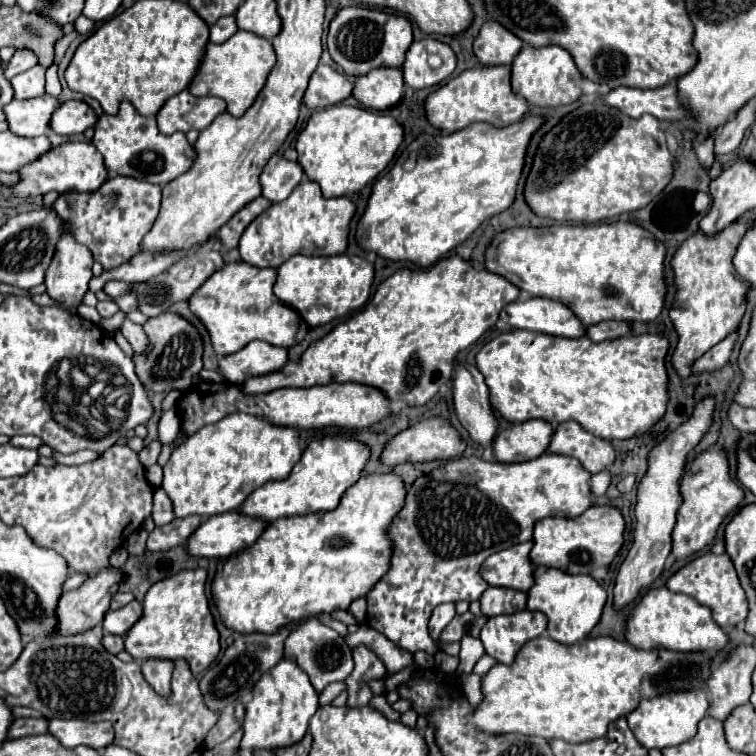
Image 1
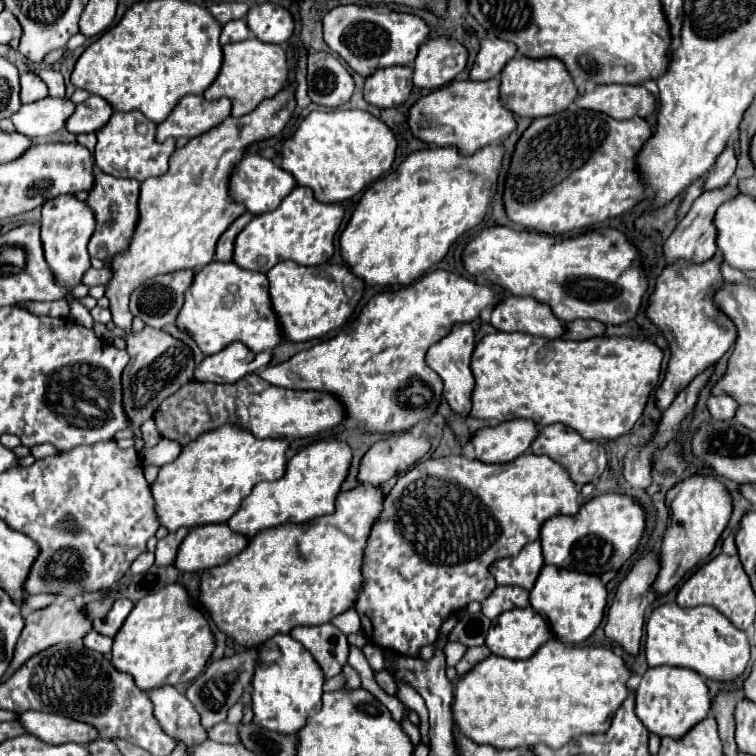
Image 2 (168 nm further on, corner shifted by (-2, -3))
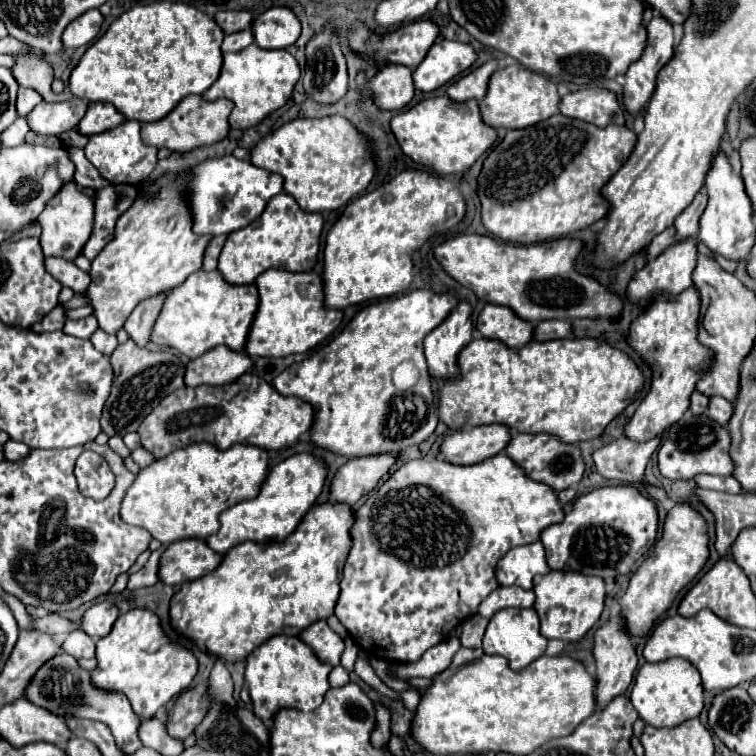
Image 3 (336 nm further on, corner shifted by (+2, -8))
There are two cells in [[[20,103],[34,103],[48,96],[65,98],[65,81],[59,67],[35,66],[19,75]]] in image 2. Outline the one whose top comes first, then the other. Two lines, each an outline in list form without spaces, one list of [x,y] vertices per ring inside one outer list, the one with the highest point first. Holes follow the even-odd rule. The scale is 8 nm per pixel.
[[[35,66],[32,72],[37,73],[46,83],[49,89],[49,96],[65,98],[65,81],[59,67]]]
[[[32,71],[24,72],[19,75],[20,82],[20,103],[34,103],[49,96],[49,89],[38,76]]]

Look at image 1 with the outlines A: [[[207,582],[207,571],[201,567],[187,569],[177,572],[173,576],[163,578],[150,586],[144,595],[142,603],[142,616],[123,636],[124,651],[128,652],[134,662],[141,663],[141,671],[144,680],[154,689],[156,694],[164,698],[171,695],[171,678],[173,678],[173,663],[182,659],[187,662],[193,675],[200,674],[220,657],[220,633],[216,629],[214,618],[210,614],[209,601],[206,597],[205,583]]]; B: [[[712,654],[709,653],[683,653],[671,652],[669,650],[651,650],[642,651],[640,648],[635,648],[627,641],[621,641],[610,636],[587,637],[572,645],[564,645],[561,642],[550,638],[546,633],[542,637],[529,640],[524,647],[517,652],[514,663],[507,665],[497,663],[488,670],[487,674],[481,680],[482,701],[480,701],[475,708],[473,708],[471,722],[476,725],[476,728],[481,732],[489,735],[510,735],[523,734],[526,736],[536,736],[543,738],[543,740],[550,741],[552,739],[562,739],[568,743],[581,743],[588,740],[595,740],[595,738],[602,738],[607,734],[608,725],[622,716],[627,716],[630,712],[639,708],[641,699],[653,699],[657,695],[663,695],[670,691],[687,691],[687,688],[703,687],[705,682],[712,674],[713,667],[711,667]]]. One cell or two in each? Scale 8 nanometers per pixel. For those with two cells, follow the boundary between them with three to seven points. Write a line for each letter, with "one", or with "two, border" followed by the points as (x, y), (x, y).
A: two, border (140, 662), (156, 658), (168, 659), (172, 663)
B: one

